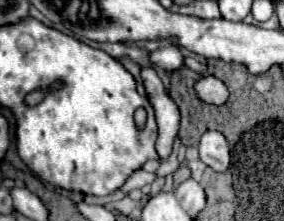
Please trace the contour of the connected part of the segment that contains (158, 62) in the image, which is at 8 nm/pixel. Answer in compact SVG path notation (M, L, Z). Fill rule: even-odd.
M159 47L149 53L149 61L151 61L151 65L161 67L167 73L171 73L183 65L183 55L181 55L179 47Z

